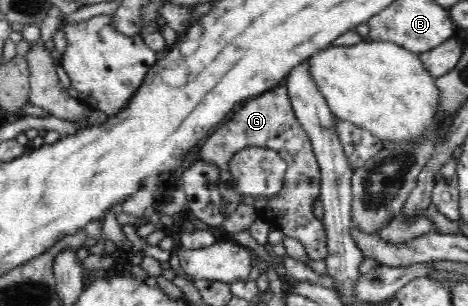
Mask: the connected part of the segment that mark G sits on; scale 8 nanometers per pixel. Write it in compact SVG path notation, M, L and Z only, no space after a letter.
M285 84L274 86L266 92L260 93L258 96L249 98L237 105L235 109L227 115L226 119L213 129L204 140L203 146L199 149L199 157L201 157L201 159L219 166L219 187L221 188L225 200L228 202L231 201L230 204L227 205L226 212L224 213L226 217L230 217L239 206L235 183L232 180L231 172L229 172L231 157L238 151L241 151L241 149L253 147L253 145L273 149L287 162L283 189L281 189L280 193L277 193L277 195L274 195L269 199L266 215L267 223L281 230L285 237L299 240L303 244L303 247L305 247L305 252L307 252L308 257L311 260L326 260L328 249L326 246L327 235L325 225L322 221L317 219L313 213L314 203L317 199L320 199L320 183L322 178L320 167L316 160L316 155L312 150L312 143L310 142L306 131L303 129L303 126L296 118L292 103L290 102L290 97L288 96L288 89Z

